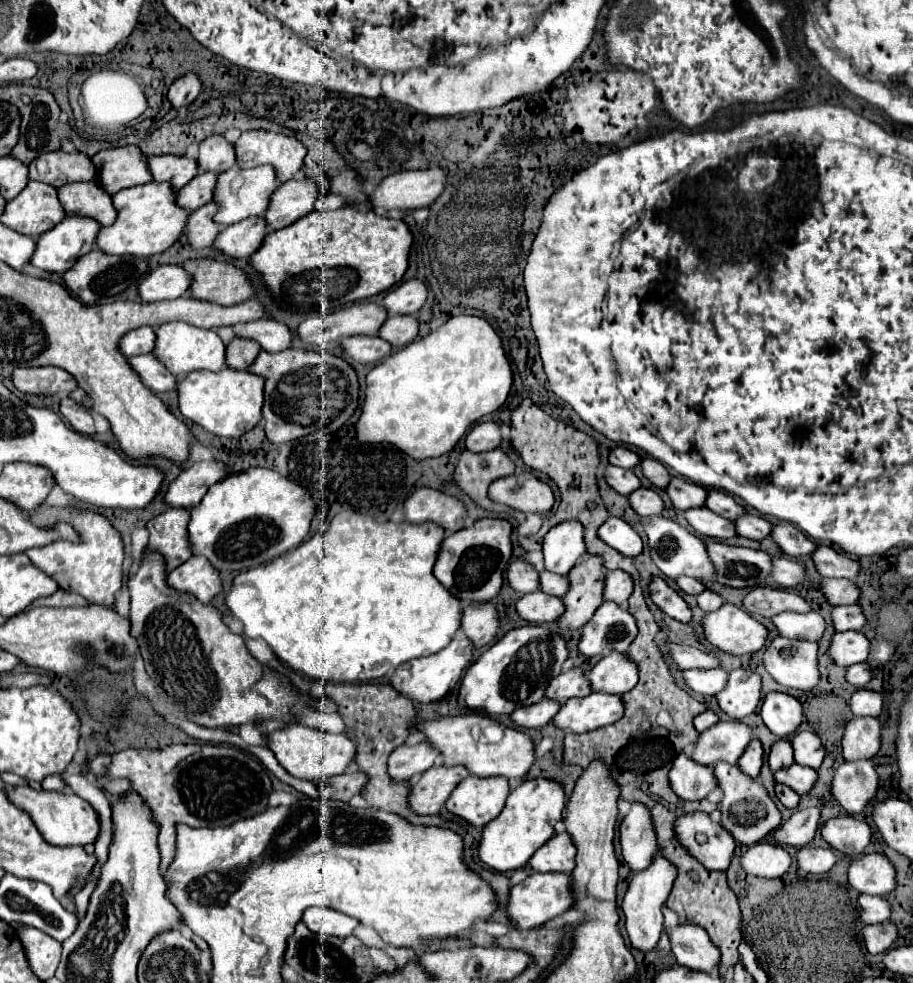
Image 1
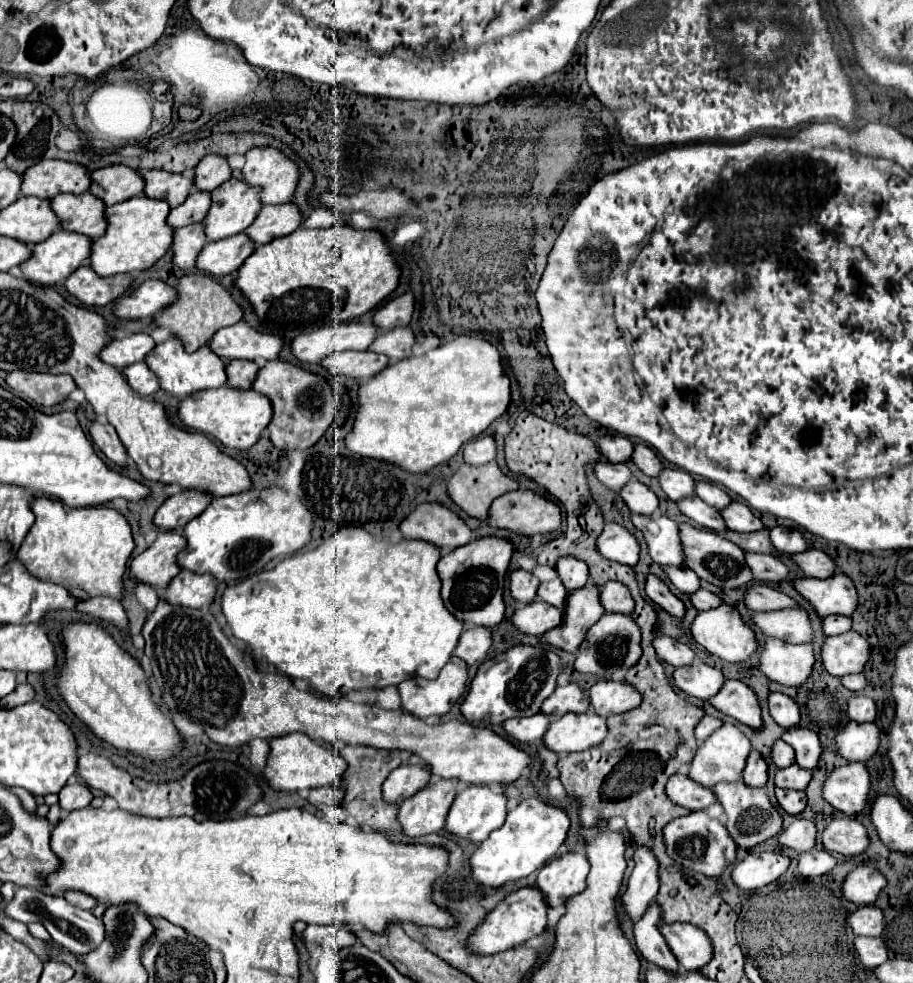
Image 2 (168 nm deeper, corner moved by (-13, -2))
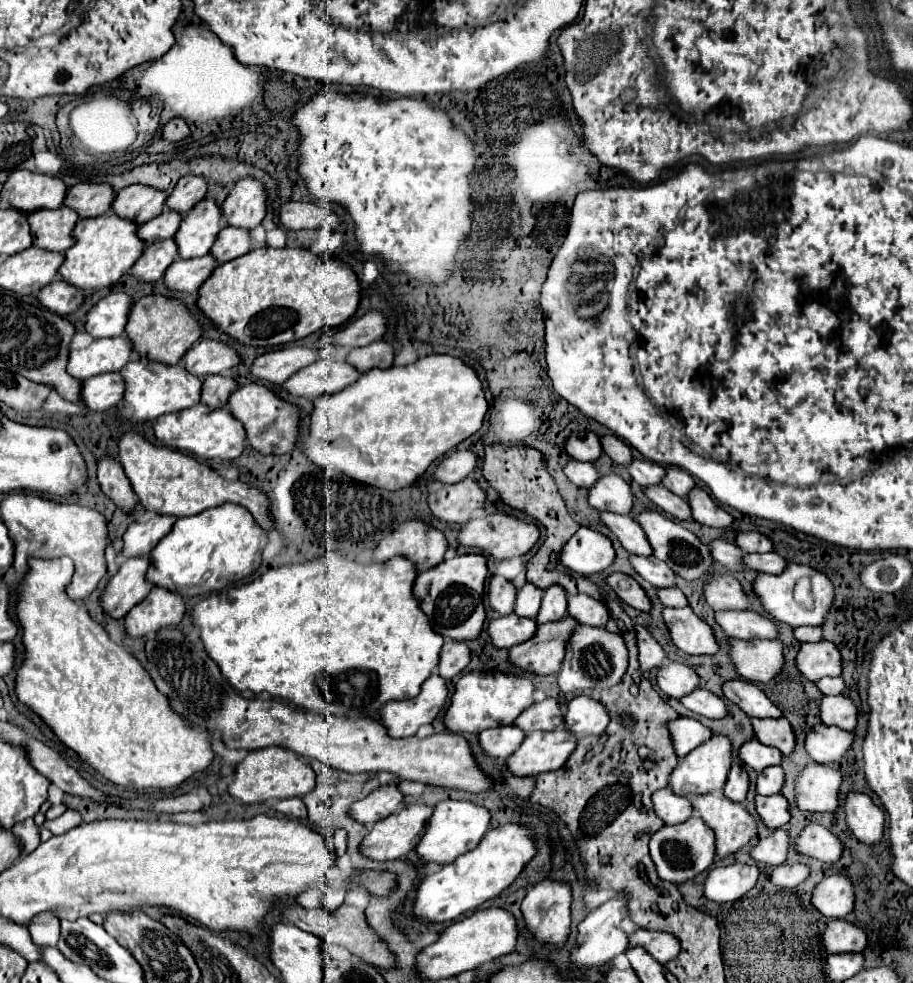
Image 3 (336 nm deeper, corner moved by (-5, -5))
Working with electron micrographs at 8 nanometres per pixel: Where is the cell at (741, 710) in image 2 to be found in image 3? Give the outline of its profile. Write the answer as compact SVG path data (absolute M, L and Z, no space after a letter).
M698 687L694 693L682 697L680 703L686 709L690 709L690 711L702 715L702 717L708 717L708 719L722 719L722 717L728 715L726 701L718 695L714 695L712 691L702 689L702 687Z

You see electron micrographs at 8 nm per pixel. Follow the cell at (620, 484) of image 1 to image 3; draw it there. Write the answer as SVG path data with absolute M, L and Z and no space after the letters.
M574 459L568 461L568 465L564 467L564 473L574 485L586 487L586 489L590 489L602 477L594 463L584 463L584 461L574 461Z

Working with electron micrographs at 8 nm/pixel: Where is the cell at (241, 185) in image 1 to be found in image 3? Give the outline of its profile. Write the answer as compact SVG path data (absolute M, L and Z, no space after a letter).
M202 199L194 209L186 211L178 233L174 235L180 259L202 257L210 253L224 225L226 221L222 207L214 199Z

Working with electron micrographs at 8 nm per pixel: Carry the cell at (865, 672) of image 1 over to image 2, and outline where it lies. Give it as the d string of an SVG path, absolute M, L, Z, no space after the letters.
M846 674L846 676L840 678L840 682L842 682L844 688L848 688L852 692L858 692L858 690L862 690L866 686L864 674Z

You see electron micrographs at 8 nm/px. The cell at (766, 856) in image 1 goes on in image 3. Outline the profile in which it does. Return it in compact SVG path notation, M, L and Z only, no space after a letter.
M734 863L728 867L716 867L710 871L704 883L704 895L716 903L728 903L740 899L748 893L760 877L758 865L748 863Z

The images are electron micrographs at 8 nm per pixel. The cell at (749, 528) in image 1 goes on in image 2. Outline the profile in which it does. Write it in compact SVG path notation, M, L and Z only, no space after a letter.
M730 502L726 508L720 510L722 518L724 518L724 524L728 530L734 530L734 532L756 532L756 530L762 530L762 522L760 518L756 518L748 506L740 504L740 502Z

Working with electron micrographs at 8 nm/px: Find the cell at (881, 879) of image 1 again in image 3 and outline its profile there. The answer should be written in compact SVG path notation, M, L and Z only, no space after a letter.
M834 873L820 881L812 893L812 905L832 919L842 919L854 911L856 889L848 875Z

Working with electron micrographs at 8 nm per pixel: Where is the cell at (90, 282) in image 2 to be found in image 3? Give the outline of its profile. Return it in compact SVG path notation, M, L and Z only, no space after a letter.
M54 279L52 283L48 283L38 295L38 301L42 303L42 307L62 317L68 313L74 313L84 303L84 299L86 295L82 289L70 287L70 283L62 283L62 279Z

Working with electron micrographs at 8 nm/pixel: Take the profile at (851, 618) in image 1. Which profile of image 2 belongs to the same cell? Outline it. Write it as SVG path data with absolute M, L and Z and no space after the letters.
M826 616L822 620L822 632L824 636L836 636L850 630L850 618L848 616Z

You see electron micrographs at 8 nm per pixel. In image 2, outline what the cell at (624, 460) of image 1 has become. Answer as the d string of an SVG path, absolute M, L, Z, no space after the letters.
M600 436L598 438L598 450L600 456L608 462L626 462L632 454L632 442L624 436Z

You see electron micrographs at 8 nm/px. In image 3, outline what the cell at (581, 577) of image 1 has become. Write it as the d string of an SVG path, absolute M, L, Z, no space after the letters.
M570 615L540 625L532 639L510 649L510 661L524 671L532 671L538 675L558 673L566 653L566 643L576 625L578 621Z

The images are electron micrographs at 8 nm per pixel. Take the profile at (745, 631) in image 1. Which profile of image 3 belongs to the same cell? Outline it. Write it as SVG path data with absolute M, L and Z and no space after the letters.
M692 607L682 609L664 609L662 617L670 631L670 637L678 649L688 655L716 655L720 651L718 641L714 639L712 627L702 621Z

